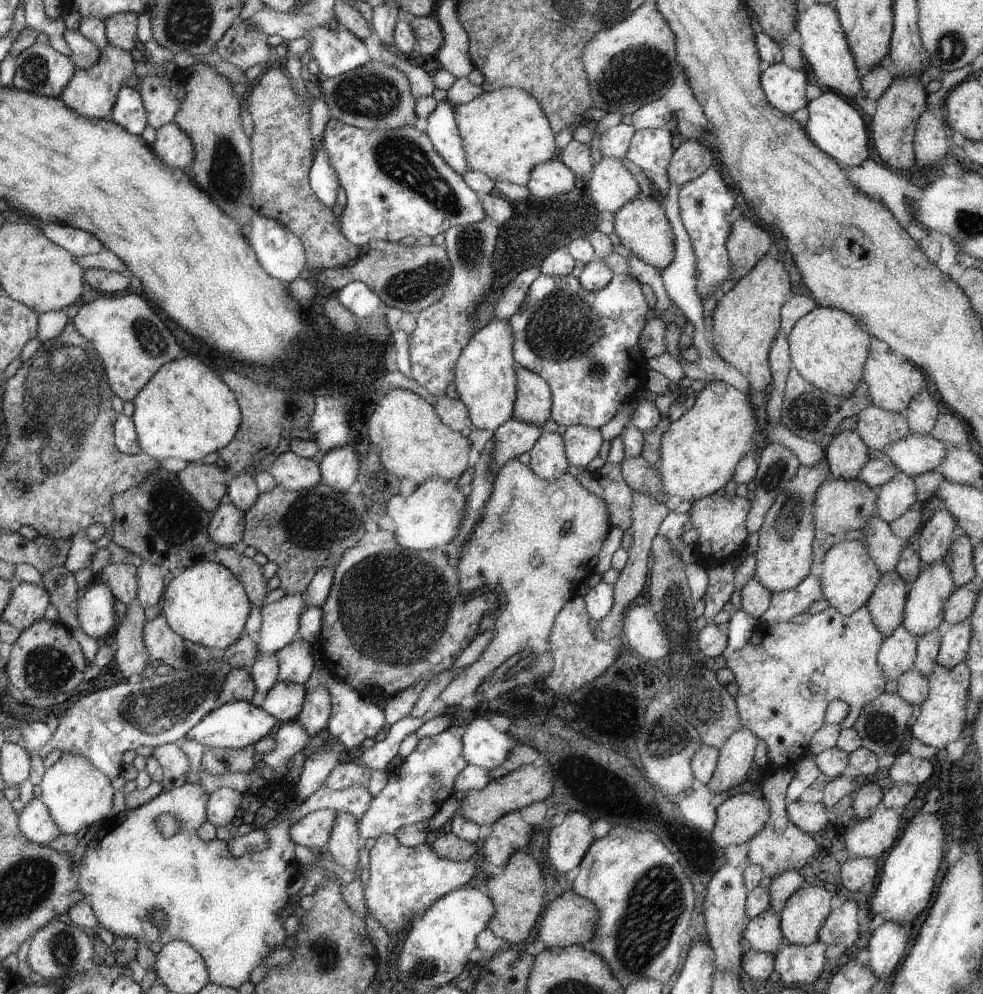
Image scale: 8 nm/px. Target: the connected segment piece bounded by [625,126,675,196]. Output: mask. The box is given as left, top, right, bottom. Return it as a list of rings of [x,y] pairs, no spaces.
[[[663,126],[657,130],[637,130],[631,138],[625,158],[639,166],[641,172],[645,172],[647,178],[661,190],[661,196],[665,196],[669,186],[667,166],[673,152],[671,134]]]

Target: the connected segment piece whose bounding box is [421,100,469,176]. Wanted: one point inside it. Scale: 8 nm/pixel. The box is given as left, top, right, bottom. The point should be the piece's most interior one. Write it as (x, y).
(441, 127)

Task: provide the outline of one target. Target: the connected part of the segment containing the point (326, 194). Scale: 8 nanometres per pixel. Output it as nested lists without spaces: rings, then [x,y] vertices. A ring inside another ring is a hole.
[[[323,138],[315,148],[315,156],[313,156],[311,172],[309,172],[309,184],[311,184],[311,190],[317,194],[317,198],[321,200],[321,204],[325,204],[327,208],[331,208],[335,204],[335,196],[341,186],[337,180],[337,172],[331,166],[329,156],[325,152]]]

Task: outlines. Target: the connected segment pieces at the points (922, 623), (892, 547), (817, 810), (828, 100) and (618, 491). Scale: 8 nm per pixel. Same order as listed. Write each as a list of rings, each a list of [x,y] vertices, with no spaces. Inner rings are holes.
[[[935,560],[931,564],[925,564],[921,568],[921,572],[917,574],[917,578],[911,582],[909,590],[907,590],[901,626],[907,632],[911,632],[915,638],[923,636],[925,632],[931,632],[931,630],[939,628],[939,624],[943,620],[945,602],[947,602],[947,598],[951,596],[953,590],[955,590],[955,586],[953,586],[953,580],[951,580],[951,572],[949,572],[949,568],[945,566],[943,560]]]
[[[879,516],[871,518],[869,524],[863,528],[863,532],[867,534],[867,538],[863,540],[867,544],[867,556],[871,558],[879,574],[895,570],[895,564],[899,562],[901,556],[899,552],[905,548],[905,542],[897,538],[891,532],[889,524]]]
[[[797,800],[787,804],[787,818],[801,832],[809,836],[817,836],[817,832],[821,832],[829,824],[831,814],[829,814],[829,808],[825,808],[821,802],[811,804],[811,802]]]
[[[823,92],[821,96],[817,96],[817,100],[809,102],[807,106],[809,112],[809,120],[805,124],[805,132],[809,136],[809,140],[827,156],[831,156],[837,164],[847,166],[847,168],[857,168],[859,164],[863,164],[869,156],[869,146],[867,146],[867,132],[865,132],[865,124],[859,116],[859,112],[841,96],[833,94],[833,92]]]
[[[605,462],[597,472],[593,472],[593,478],[603,488],[603,502],[607,504],[607,516],[611,528],[617,526],[625,532],[633,522],[631,510],[633,510],[635,492],[625,484],[625,478],[621,474],[621,464]]]

